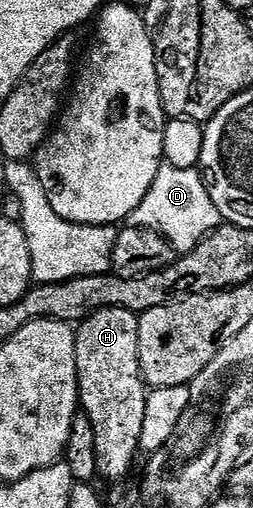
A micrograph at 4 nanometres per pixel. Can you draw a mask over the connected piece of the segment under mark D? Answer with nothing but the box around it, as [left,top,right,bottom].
[126,164,222,254]

